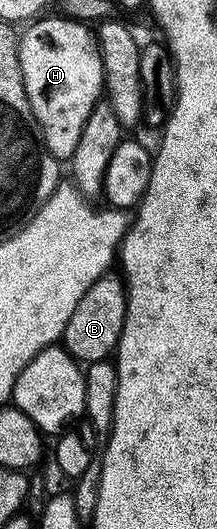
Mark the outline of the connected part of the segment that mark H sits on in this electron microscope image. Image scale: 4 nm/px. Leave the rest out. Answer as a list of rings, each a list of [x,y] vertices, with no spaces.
[[[69,18],[46,19],[31,23],[25,29],[27,32],[21,33],[20,70],[24,74],[26,97],[42,128],[48,150],[59,162],[70,162],[106,92],[106,60],[89,23]]]

